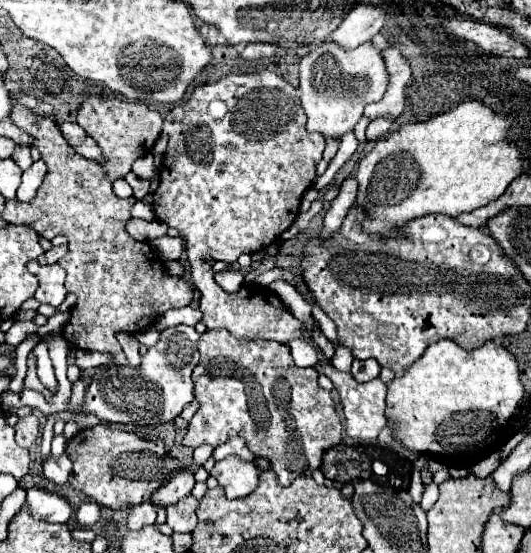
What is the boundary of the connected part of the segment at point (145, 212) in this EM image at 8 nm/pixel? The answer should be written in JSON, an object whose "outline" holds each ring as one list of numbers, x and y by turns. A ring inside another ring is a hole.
{"outline":[[137,201,131,213,133,213,133,217,137,217,137,219,143,219,143,221,153,221,153,219,155,219,155,213,153,213,153,207,151,207,151,203]]}

